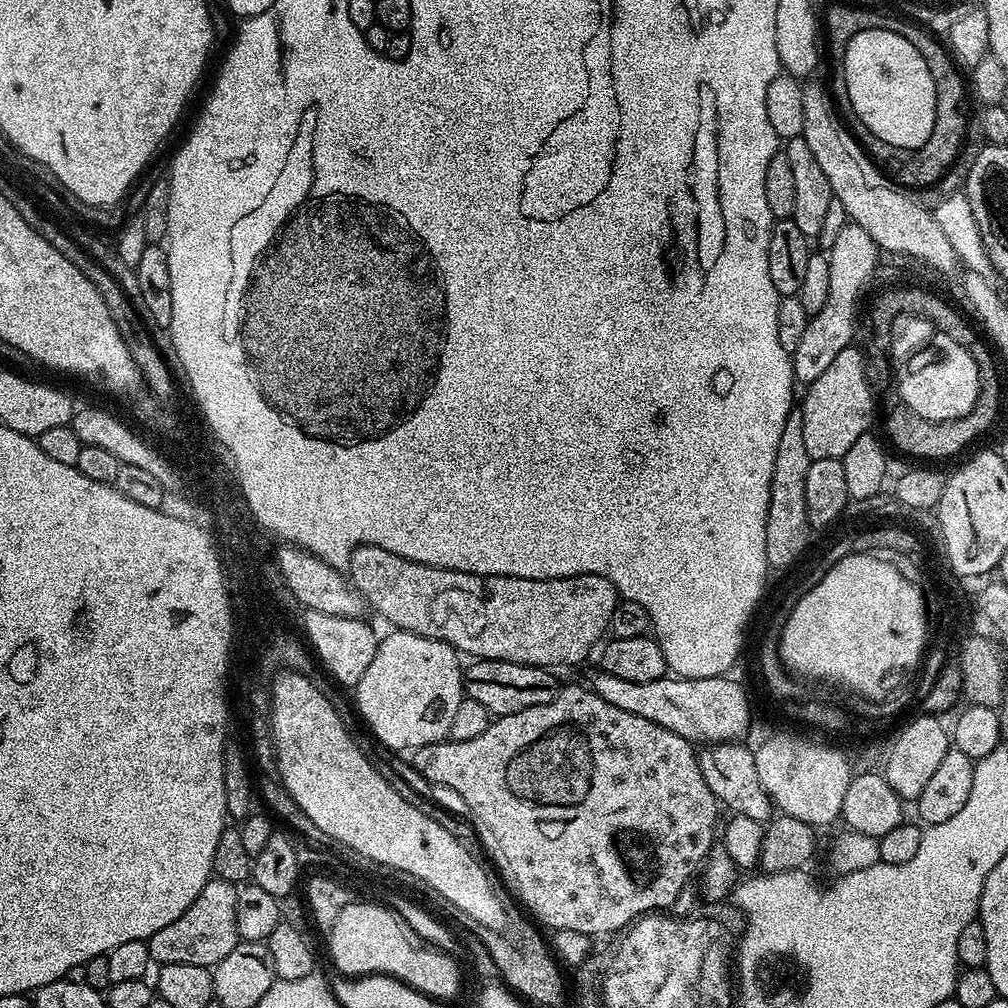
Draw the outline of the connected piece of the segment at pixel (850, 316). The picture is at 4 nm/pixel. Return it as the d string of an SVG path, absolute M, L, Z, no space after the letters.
M847 223L834 238L834 246L827 249L826 255L830 262L830 294L826 294L826 306L818 310L818 314L810 317L806 331L798 342L798 350L790 353L792 358L792 374L797 385L807 386L818 378L834 362L844 348L853 343L852 335L856 332L856 307L860 304L860 295L864 287L872 280L876 272L876 243L862 230L862 226Z

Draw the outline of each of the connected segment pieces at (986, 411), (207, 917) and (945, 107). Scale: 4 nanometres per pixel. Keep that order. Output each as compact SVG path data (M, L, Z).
M892 286L888 288L892 296L886 296L881 291L879 294L882 295L884 300L881 300L878 295L875 298L880 301L880 308L900 308L900 304L916 304L916 308L928 308L928 312L932 312L932 317L928 320L932 323L933 328L942 330L943 335L954 338L962 346L966 346L966 350L970 350L970 358L974 358L974 362L978 362L980 397L974 406L974 410L970 410L970 414L966 414L957 420L947 420L941 424L922 418L919 414L914 414L914 410L896 406L896 409L884 420L885 433L883 432L883 435L886 437L887 443L891 447L893 444L904 456L917 456L920 459L917 461L920 462L940 462L936 460L944 460L947 456L956 456L963 448L970 447L995 422L996 411L1000 408L1000 376L996 373L996 364L992 361L994 356L989 345L983 339L980 341L976 337L975 330L942 297L935 296L932 293L934 291L924 286L915 287Z
M215 878L202 886L202 894L190 902L190 906L170 926L162 926L158 934L154 934L147 940L150 950L150 958L153 965L177 964L178 962L190 962L190 966L202 966L212 968L230 950L241 943L238 934L238 898L236 897L237 885L217 880Z
M832 8L828 12L828 44L836 51L836 54L843 53L844 45L847 44L853 32L861 32L867 28L885 28L886 30L894 30L894 34L902 34L911 44L918 50L918 54L922 54L922 58L926 58L926 66L930 66L930 78L934 78L934 90L936 91L936 121L934 122L934 130L930 134L930 138L922 145L921 148L913 148L905 151L903 154L899 148L890 148L887 144L883 144L880 140L874 138L874 134L870 134L870 130L866 130L862 126L862 118L852 116L850 120L850 131L857 140L860 141L865 152L872 157L877 165L883 166L893 176L891 179L897 185L903 186L908 190L916 190L912 188L928 188L931 184L936 184L944 176L944 171L951 166L956 160L956 155L960 152L960 147L964 144L964 135L968 132L968 100L970 101L970 88L960 75L961 69L955 60L952 59L949 49L932 32L925 30L920 24L913 22L911 19L903 18L899 20L896 16L887 16L884 12L871 12L868 8Z

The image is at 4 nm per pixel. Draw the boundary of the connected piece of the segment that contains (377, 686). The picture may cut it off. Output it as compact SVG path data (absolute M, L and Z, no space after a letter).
M389 631L389 636L379 641L376 653L366 666L366 674L354 686L356 708L368 723L371 735L393 750L415 750L427 744L438 744L448 736L454 713L466 698L461 653L446 642L419 636L413 632Z

